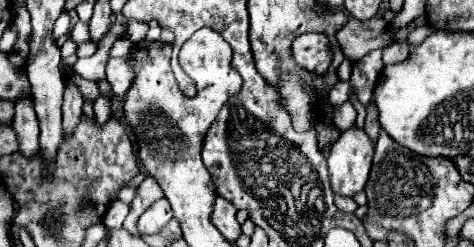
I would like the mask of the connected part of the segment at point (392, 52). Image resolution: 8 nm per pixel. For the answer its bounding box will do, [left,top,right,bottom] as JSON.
[382,41,410,65]

